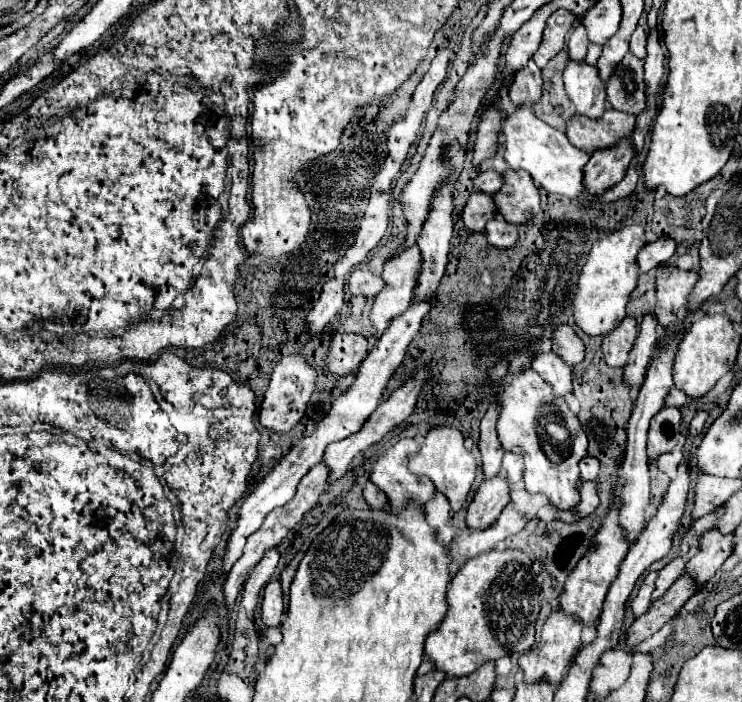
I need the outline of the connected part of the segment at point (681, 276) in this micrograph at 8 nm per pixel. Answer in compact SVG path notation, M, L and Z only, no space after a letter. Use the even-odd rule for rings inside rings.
M660 266L656 270L656 320L668 328L674 322L676 312L688 304L688 296L698 282L698 268L680 270L676 266Z

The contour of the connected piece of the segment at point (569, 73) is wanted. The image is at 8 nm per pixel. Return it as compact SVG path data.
M568 62L564 70L564 86L576 114L596 120L606 112L606 86L600 82L596 68L584 62L580 62L580 66Z

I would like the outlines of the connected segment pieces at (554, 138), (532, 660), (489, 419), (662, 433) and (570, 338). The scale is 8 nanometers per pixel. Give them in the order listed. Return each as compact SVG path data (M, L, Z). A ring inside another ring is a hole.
M520 106L514 110L514 114L506 116L502 128L502 144L504 160L508 166L512 170L526 170L544 190L566 198L578 198L582 194L584 158L588 158L588 154L572 148L566 134L536 118L528 106Z
M562 610L550 614L550 618L546 620L546 624L542 628L540 644L534 646L528 654L522 654L518 658L518 664L520 664L520 668L524 672L524 682L528 682L528 684L548 682L552 686L558 686L566 676L566 668L570 666L572 658L576 656L576 652L582 646L580 630L582 630L582 624L578 620L574 620L572 616L566 616Z
M492 402L480 422L480 444L478 444L482 452L482 470L486 478L492 478L500 472L500 464L504 456L504 448L496 432L496 420L498 420L498 404Z
M662 408L650 422L648 432L648 458L658 458L664 452L672 452L680 440L680 410L678 408Z
M560 326L554 334L554 346L552 346L554 354L558 354L568 366L576 366L584 360L586 348L584 342L574 334L572 328L568 326Z

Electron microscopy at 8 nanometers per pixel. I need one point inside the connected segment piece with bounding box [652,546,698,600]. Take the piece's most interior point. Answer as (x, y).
(669, 574)

